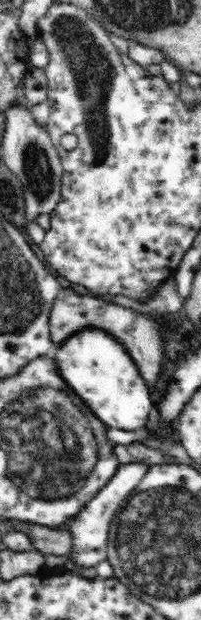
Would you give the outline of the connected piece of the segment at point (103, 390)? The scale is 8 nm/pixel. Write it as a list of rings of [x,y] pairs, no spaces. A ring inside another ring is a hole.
[[[82,328],[72,334],[66,342],[55,348],[54,360],[56,372],[62,376],[66,384],[87,404],[88,408],[110,429],[128,432],[139,431],[148,427],[148,422],[153,412],[154,404],[150,398],[151,390],[145,378],[140,376],[138,366],[128,356],[125,348],[105,330],[101,328]]]

